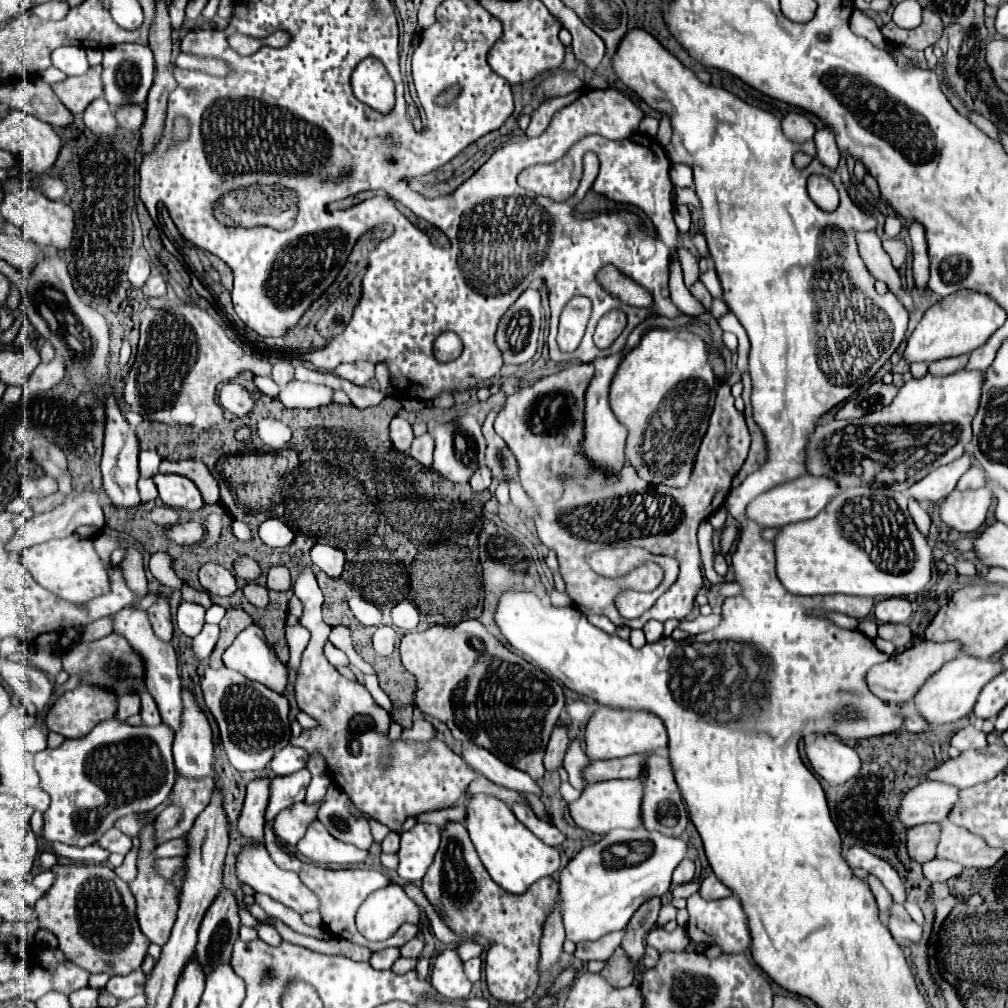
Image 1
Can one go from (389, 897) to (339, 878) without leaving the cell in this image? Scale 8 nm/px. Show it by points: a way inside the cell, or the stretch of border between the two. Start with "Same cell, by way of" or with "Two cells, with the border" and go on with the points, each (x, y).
Two cells, with the border (357, 927), (356, 914), (361, 905), (367, 900), (367, 897), (371, 896), (376, 890), (388, 887), (394, 882)

